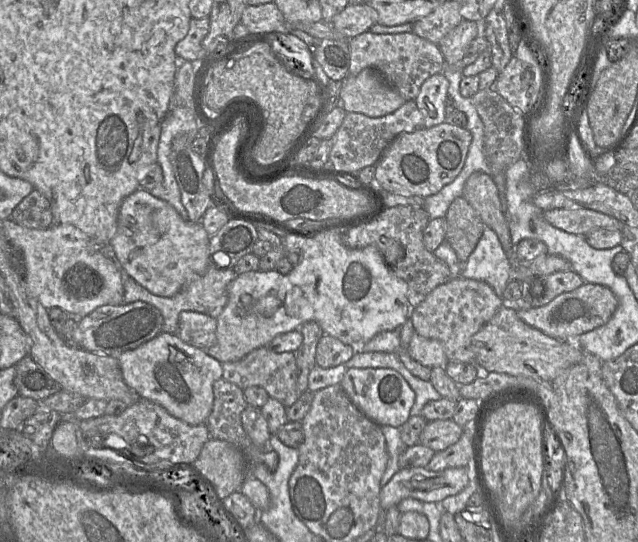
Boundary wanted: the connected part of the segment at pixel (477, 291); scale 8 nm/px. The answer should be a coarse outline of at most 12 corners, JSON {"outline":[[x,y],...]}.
{"outline":[[453,277],[410,318],[449,361],[477,366],[471,338],[503,302],[488,283]]}

